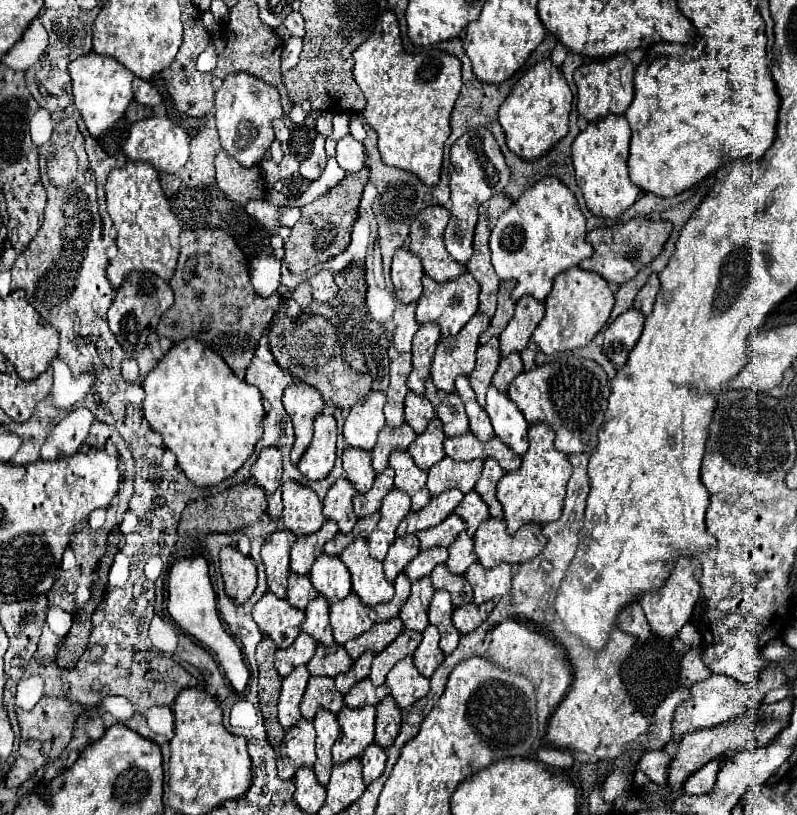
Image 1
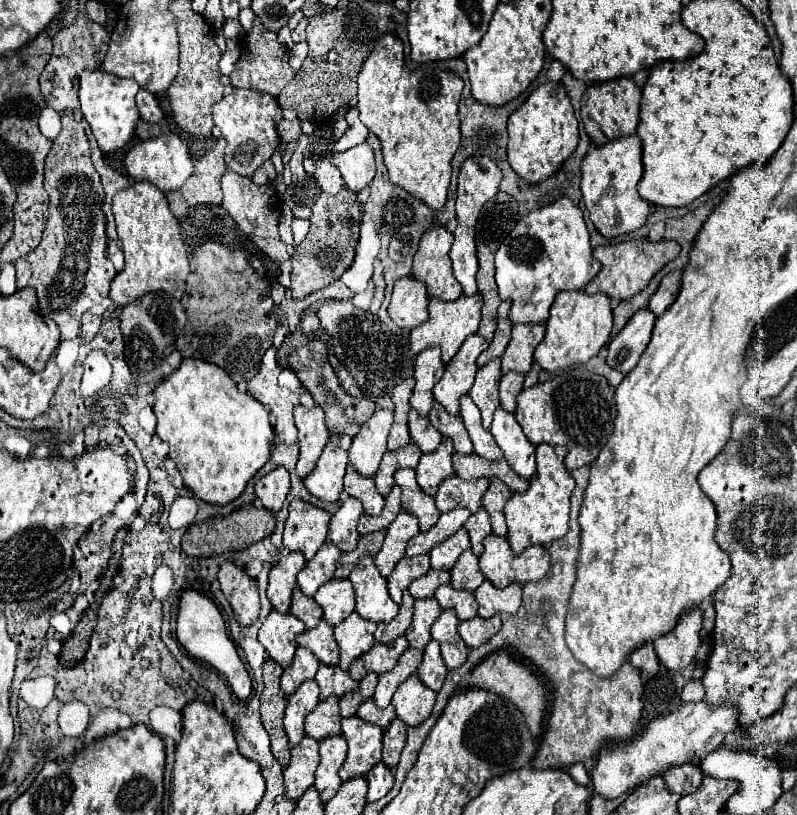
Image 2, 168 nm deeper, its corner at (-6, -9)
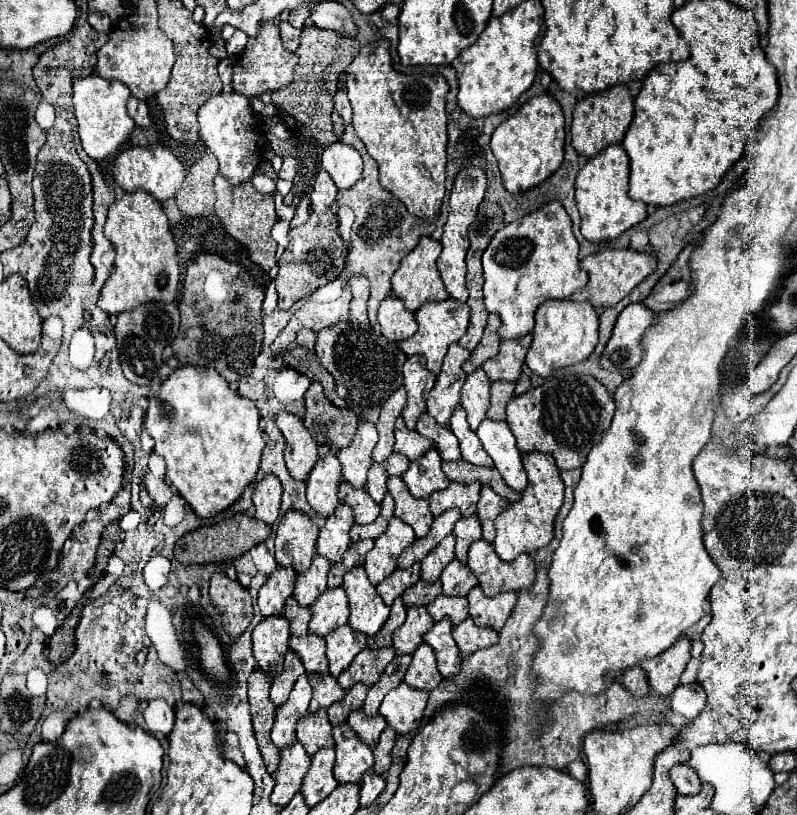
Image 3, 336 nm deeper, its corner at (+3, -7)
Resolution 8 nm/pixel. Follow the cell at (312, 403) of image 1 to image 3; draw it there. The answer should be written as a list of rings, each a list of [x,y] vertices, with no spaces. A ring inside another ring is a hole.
[[[279,412],[275,424],[285,438],[285,464],[289,474],[305,482],[317,462],[317,444],[303,426],[303,420],[289,412]]]

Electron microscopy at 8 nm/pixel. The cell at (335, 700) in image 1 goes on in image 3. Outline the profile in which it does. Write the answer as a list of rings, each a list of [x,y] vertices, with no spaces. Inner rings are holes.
[[[323,708],[315,714],[307,714],[297,722],[297,740],[303,744],[309,756],[313,756],[321,748],[333,748],[331,724]]]

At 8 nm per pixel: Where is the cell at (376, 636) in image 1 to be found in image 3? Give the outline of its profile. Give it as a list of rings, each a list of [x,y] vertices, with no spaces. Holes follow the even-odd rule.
[[[365,648],[361,650],[359,656],[355,656],[351,666],[339,674],[337,682],[343,690],[349,690],[357,682],[363,682],[365,686],[373,686],[393,658],[395,658],[393,648],[383,648],[383,650]]]

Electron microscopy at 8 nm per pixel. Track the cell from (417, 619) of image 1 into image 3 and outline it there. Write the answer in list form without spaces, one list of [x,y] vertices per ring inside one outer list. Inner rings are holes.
[[[413,606],[407,610],[405,624],[393,634],[393,650],[403,654],[413,654],[415,648],[423,642],[423,634],[433,626],[433,618],[423,606]]]

